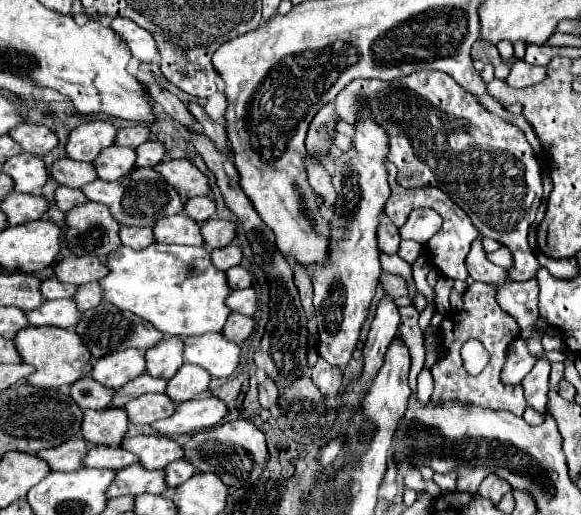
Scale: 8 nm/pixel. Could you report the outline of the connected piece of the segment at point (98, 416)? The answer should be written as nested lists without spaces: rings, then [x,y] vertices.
[[[109,407],[109,409],[85,409],[83,411],[83,435],[87,441],[95,445],[121,445],[121,439],[127,433],[129,419],[125,415],[125,409]]]

